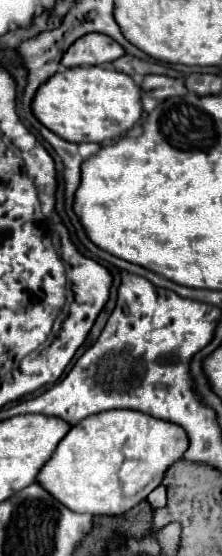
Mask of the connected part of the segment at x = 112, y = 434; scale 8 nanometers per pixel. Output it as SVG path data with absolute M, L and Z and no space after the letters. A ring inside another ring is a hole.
M113 409L73 425L37 481L65 507L91 515L123 515L161 485L167 469L189 447L185 429L133 409Z

